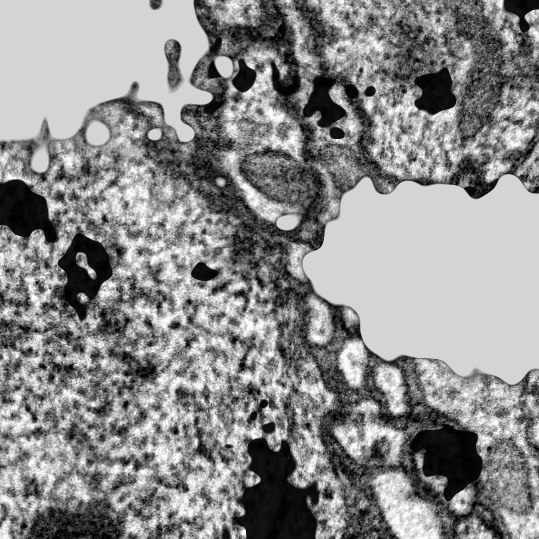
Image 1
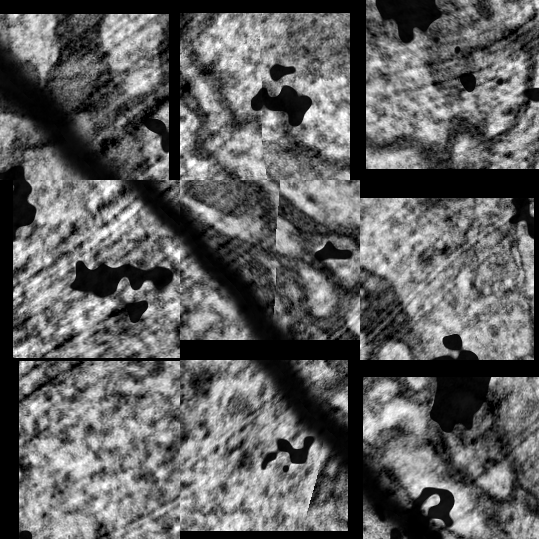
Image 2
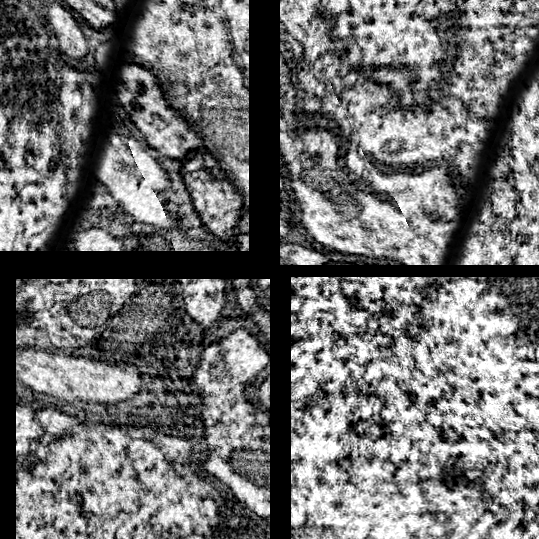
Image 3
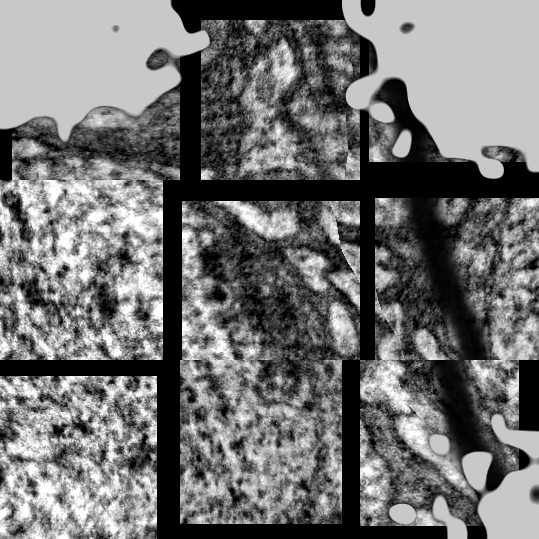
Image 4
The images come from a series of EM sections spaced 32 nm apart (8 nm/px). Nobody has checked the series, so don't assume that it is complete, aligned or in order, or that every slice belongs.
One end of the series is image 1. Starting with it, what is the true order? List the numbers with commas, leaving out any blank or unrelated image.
1, 2, 3, 4

